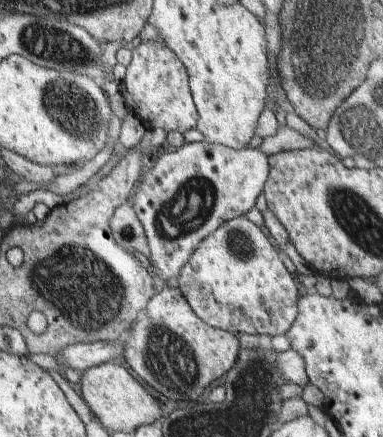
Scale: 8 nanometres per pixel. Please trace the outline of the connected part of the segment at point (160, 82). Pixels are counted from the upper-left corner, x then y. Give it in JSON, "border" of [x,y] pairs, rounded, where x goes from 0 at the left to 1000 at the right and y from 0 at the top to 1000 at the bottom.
{"border":[[[386,94],[347,112],[345,146],[329,156],[316,201],[329,245],[371,270],[384,295],[423,293],[433,304],[460,297],[480,307],[514,293],[520,252],[499,208],[491,158],[436,103]]]}

